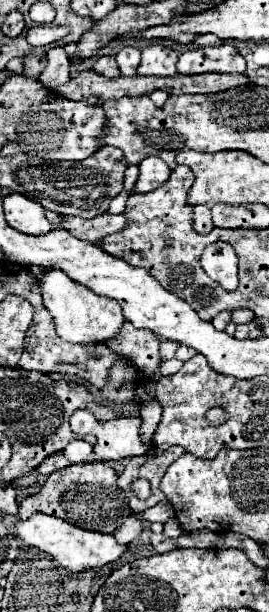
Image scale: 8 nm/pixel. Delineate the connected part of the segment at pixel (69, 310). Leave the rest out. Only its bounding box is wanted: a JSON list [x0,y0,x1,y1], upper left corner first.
[40,268,124,344]

